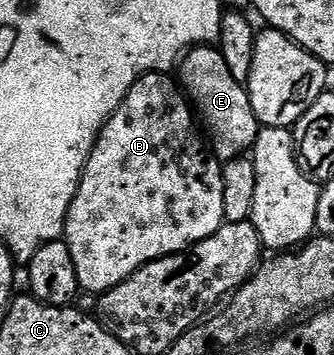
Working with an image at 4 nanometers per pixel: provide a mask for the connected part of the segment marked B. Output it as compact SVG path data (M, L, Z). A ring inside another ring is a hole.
M164 72L155 74L143 74L130 88L130 92L122 100L122 104L110 116L110 120L100 130L98 140L88 157L88 163L84 166L84 175L80 178L80 186L76 190L74 200L68 209L66 224L64 225L63 241L68 243L70 256L74 256L74 272L78 272L78 284L81 291L89 290L93 296L106 293L110 288L122 284L126 280L145 266L147 262L153 262L159 258L165 258L171 254L180 254L183 250L189 250L194 244L214 236L218 228L224 225L224 213L222 212L222 172L223 165L219 158L212 153L198 129L197 119L194 111L175 77Z

